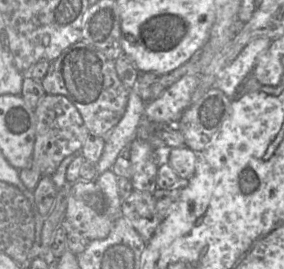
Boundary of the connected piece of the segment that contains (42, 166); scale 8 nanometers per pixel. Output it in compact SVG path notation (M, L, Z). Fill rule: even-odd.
M45 94L34 108L35 116L35 141L31 160L37 165L42 176L52 176L61 161L71 155L80 153L88 131L75 105L62 95Z

